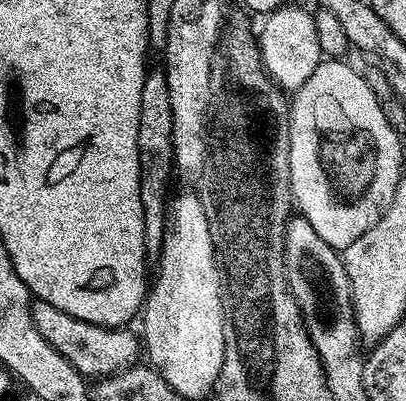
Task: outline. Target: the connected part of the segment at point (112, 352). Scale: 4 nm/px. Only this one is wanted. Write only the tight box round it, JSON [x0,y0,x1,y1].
[32,299,139,381]

